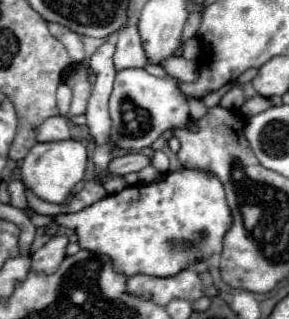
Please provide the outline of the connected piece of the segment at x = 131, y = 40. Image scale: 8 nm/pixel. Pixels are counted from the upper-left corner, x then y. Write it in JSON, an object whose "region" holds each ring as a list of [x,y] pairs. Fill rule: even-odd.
{"region":[[[127,24],[119,32],[117,40],[117,50],[115,50],[115,68],[125,70],[125,68],[143,68],[147,64],[147,56],[141,46],[141,38],[137,32],[137,24]]]}

